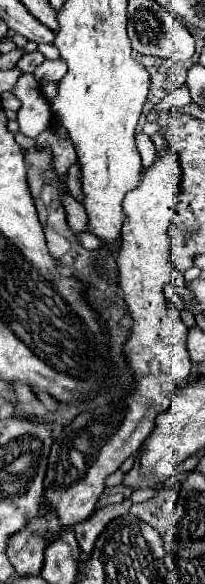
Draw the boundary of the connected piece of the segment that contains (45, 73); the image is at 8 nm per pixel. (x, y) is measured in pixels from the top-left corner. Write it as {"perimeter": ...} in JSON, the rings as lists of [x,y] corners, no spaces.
{"perimeter":[[[47,59],[45,63],[41,63],[35,69],[33,77],[35,77],[35,81],[39,81],[43,85],[43,83],[57,83],[59,79],[63,79],[65,73],[67,73],[67,65],[61,59],[57,59],[57,61]]]}

